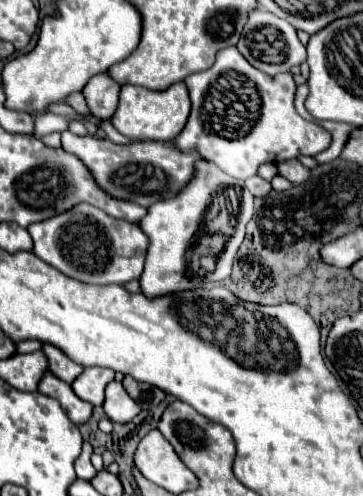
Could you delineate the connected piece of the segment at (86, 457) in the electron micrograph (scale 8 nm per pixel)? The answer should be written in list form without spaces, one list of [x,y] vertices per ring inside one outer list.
[[[85,442],[85,444],[83,444],[83,452],[81,452],[81,456],[77,458],[77,462],[75,462],[75,472],[77,472],[77,476],[83,478],[83,480],[91,480],[91,478],[97,474],[97,470],[95,470],[93,464],[91,464],[91,454],[93,454],[93,446],[91,446],[89,442]]]

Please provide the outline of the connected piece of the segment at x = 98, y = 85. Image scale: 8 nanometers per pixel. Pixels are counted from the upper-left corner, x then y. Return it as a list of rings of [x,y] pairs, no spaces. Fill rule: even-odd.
[[[97,74],[83,88],[83,96],[85,96],[91,116],[95,116],[99,120],[109,120],[117,108],[119,84],[111,82],[111,78],[107,78],[107,74]]]

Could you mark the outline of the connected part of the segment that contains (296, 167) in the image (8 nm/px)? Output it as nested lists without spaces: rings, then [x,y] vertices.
[[[287,160],[287,162],[279,162],[279,174],[285,176],[293,184],[301,184],[301,182],[307,180],[309,168],[299,164],[297,160]]]

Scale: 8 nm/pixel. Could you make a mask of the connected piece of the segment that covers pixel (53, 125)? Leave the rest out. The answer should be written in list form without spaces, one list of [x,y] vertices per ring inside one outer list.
[[[43,112],[35,118],[35,136],[41,138],[45,134],[51,134],[51,132],[63,132],[67,128],[67,122],[71,120],[73,116],[59,116],[59,114],[51,114],[51,112]]]

